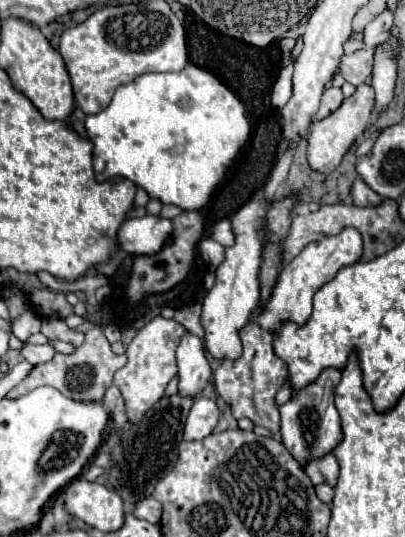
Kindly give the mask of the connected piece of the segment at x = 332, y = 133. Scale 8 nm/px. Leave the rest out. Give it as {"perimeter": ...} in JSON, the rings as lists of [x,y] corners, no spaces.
{"perimeter":[[[369,84],[357,86],[355,94],[351,98],[345,98],[343,106],[339,110],[335,110],[335,114],[331,114],[331,116],[327,116],[325,120],[319,120],[319,122],[315,120],[311,124],[311,128],[309,128],[309,148],[307,148],[307,160],[309,160],[311,170],[321,172],[321,174],[329,174],[341,164],[341,158],[345,156],[345,152],[351,148],[351,144],[369,126],[373,102],[375,102],[375,94],[371,94],[371,86]]]}

